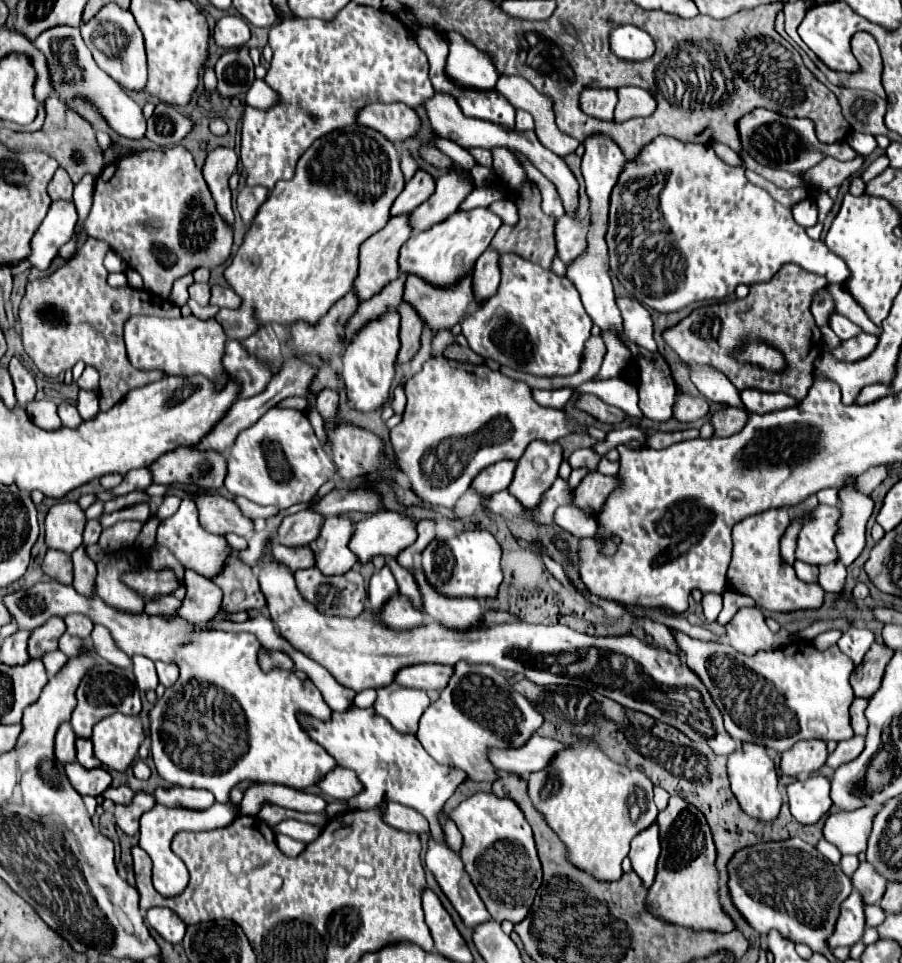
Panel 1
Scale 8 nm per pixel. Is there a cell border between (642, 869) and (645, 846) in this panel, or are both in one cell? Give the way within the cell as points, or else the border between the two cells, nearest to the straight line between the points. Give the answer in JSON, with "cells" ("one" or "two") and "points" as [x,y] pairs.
{"cells":"one","points":[[645,857]]}

